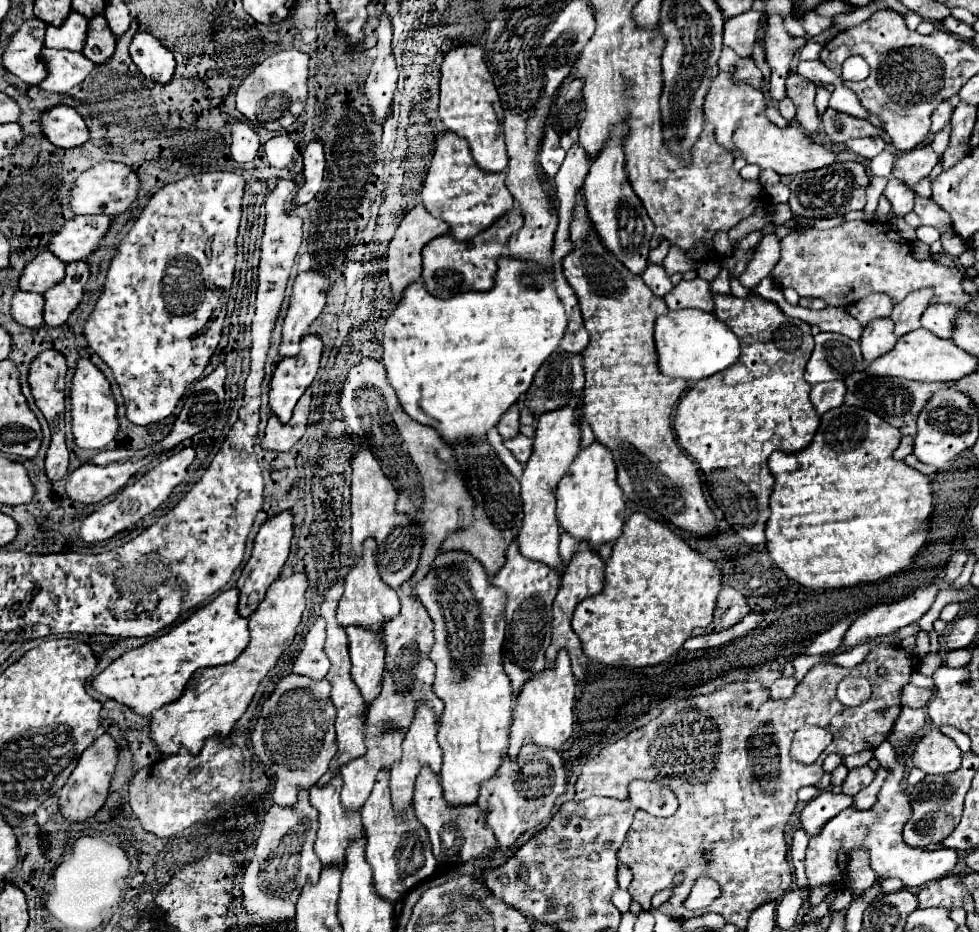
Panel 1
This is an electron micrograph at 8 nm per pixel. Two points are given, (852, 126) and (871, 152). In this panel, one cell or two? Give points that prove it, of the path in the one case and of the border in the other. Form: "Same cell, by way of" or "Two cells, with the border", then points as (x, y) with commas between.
Two cells, with the border (844, 147), (844, 145), (849, 140), (869, 136), (883, 137), (887, 144)

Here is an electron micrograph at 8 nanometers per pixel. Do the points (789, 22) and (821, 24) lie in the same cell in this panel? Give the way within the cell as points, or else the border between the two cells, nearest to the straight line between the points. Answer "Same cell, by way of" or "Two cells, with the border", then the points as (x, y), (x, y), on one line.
Two cells, with the border (800, 17), (802, 27), (804, 27), (804, 31), (808, 33), (809, 37)

